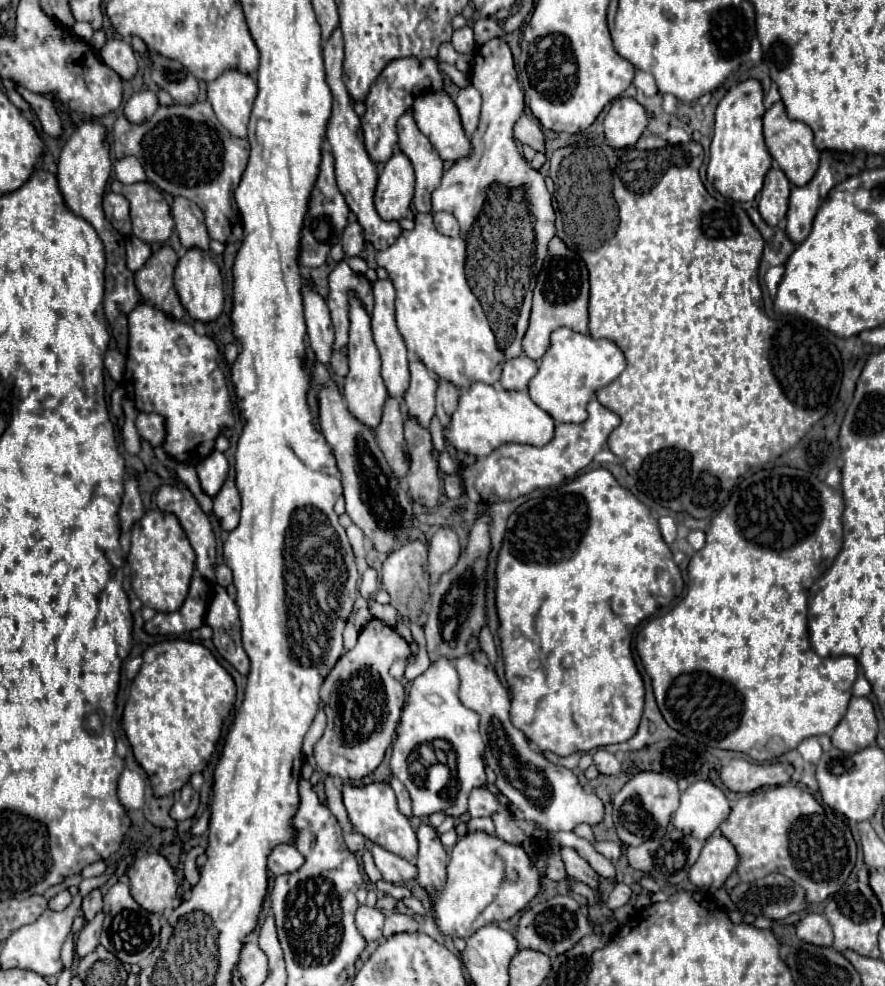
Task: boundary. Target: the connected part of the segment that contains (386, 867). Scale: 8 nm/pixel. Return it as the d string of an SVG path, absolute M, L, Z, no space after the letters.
M377 844L371 846L371 854L383 880L389 880L393 884L403 884L415 878L415 864L399 858L397 854L391 854Z

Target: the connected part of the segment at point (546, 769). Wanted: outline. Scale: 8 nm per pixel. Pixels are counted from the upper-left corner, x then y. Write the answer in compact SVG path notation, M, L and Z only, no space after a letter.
M483 650L455 660L461 678L461 702L481 716L481 734L485 742L485 756L489 768L497 774L495 786L511 802L509 810L517 820L533 820L545 830L573 830L573 826L603 820L603 802L583 790L575 774L563 766L551 764L541 752L533 750L525 734L509 720L509 694L499 682L493 664Z

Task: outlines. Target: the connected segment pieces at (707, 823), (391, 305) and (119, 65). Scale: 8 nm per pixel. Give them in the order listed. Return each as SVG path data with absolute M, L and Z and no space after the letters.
M699 780L681 794L681 804L671 822L677 830L683 830L693 838L707 840L729 812L727 796L715 784Z
M377 280L373 284L373 294L375 294L375 310L371 314L371 324L375 346L381 356L381 376L385 380L387 394L391 398L401 398L409 388L409 368L407 368L407 348L395 324L395 288L389 280Z
M119 38L107 40L107 44L101 48L101 58L109 68L113 68L125 80L133 78L133 74L137 72L137 58L133 48Z

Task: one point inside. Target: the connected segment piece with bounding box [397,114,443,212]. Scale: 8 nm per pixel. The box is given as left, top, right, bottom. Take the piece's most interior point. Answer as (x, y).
(428, 165)

